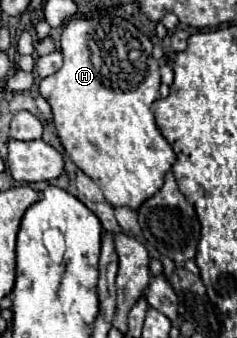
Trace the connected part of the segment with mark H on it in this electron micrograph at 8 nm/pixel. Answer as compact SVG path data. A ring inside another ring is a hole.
M79 17L79 19L69 19L67 25L63 27L63 35L61 35L61 53L65 57L63 61L63 67L55 73L55 75L49 75L45 79L41 79L39 83L39 93L49 101L53 113L55 113L55 127L57 127L57 133L61 137L61 145L65 149L65 153L71 157L71 161L85 173L89 175L95 185L103 191L105 199L113 205L113 207L129 207L133 211L137 211L141 207L143 201L147 201L149 197L153 197L161 187L163 187L163 177L165 173L173 167L177 155L173 151L173 147L165 141L165 137L161 135L161 131L157 129L155 125L155 119L153 119L153 113L151 113L151 105L153 101L159 99L159 85L161 85L161 77L159 77L159 63L153 59L151 55L151 41L137 29L133 27L129 21L121 19L121 17L99 17L99 19L85 19L85 17Z

